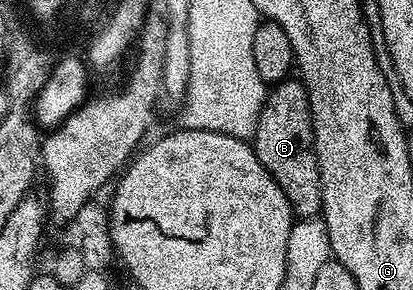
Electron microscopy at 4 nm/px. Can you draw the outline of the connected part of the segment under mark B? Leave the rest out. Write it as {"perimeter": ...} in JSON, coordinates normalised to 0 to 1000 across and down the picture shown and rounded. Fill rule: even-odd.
{"perimeter":[[[678,276],[649,314],[622,421],[613,507],[632,572],[642,572],[671,641],[680,641],[707,734],[724,752],[772,745],[782,724],[782,645],[763,528],[763,466],[753,445],[753,369],[731,276]]]}

